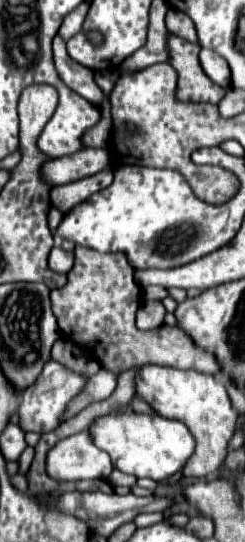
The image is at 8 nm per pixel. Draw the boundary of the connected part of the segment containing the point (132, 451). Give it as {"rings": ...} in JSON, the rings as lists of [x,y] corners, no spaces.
{"rings":[[[126,413],[126,417],[106,415],[90,427],[90,433],[94,433],[94,445],[112,457],[116,469],[134,477],[150,477],[154,481],[164,481],[178,473],[196,449],[194,435],[184,423],[160,417],[156,413]]]}

